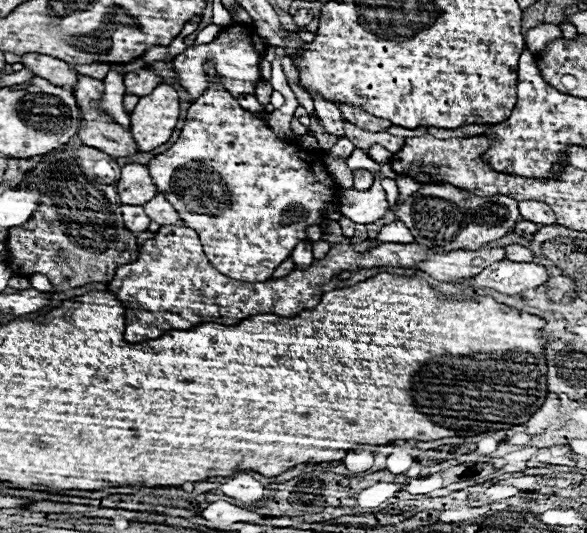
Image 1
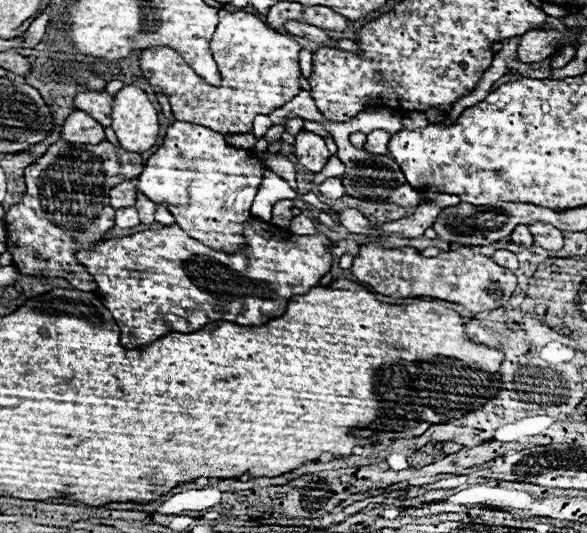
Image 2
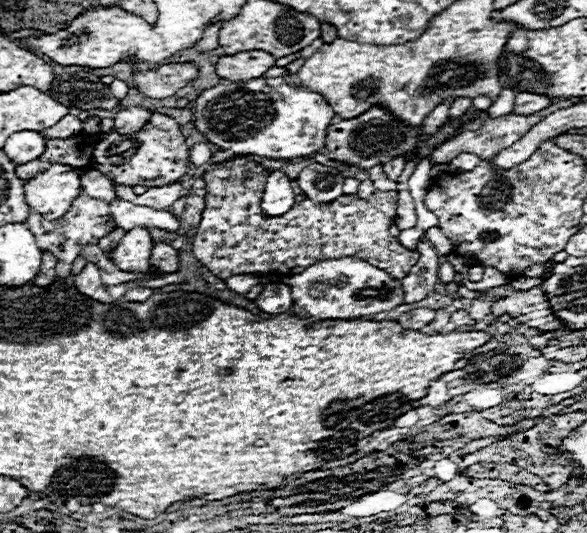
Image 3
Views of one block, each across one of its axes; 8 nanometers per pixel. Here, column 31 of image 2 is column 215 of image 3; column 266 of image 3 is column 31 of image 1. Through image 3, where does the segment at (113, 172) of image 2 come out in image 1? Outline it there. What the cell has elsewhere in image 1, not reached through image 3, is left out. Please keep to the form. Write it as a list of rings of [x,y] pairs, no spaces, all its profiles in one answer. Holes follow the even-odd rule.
[[[88,146],[70,148],[70,150],[60,148],[56,152],[46,154],[44,160],[32,172],[26,174],[20,186],[24,186],[30,178],[34,178],[36,184],[40,186],[42,204],[40,204],[40,210],[36,210],[36,214],[32,214],[32,218],[24,226],[8,230],[6,250],[8,250],[10,260],[6,260],[6,264],[10,266],[10,270],[22,276],[40,272],[48,276],[48,280],[58,292],[92,284],[92,282],[110,282],[114,278],[116,268],[130,262],[122,256],[122,250],[138,248],[136,236],[128,234],[128,230],[124,230],[124,222],[120,222],[122,202],[116,190],[116,182],[120,180],[120,166],[116,164],[116,160]]]

